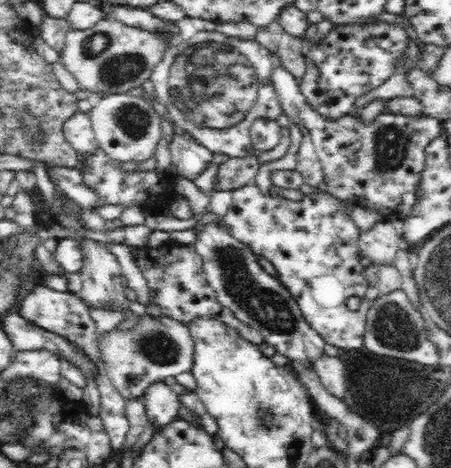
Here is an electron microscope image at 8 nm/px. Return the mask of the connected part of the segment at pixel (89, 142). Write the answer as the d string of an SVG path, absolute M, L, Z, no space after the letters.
M76 110L62 123L63 134L67 142L77 151L88 155L94 148L99 147L95 138L91 121L87 112Z

